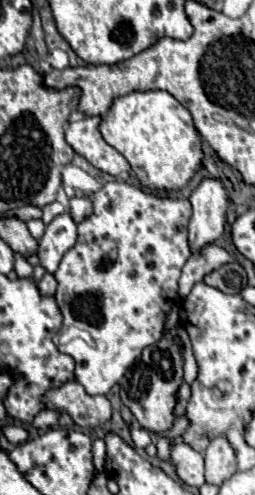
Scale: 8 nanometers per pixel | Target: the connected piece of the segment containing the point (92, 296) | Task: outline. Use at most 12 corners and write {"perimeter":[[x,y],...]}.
{"perimeter":[[116,180],[78,224],[54,298],[108,394],[160,340],[190,258],[188,200]]}

